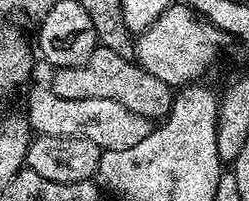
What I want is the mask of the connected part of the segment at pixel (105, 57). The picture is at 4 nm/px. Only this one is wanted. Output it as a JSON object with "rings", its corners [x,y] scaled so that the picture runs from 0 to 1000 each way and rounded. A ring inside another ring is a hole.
{"rings":[[[414,224],[390,229],[386,254],[361,264],[361,284],[345,303],[329,303],[321,323],[245,333],[213,373],[225,378],[201,398],[209,453],[233,463],[233,483],[265,483],[281,502],[329,502],[333,493],[474,502],[474,522],[506,522],[506,542],[522,542],[522,562],[554,562],[614,602],[655,597],[691,537],[699,453],[695,438],[667,423],[667,403],[635,403],[635,383],[618,383],[610,363],[586,363],[562,318],[534,303],[518,279],[458,264],[438,234]]]}

